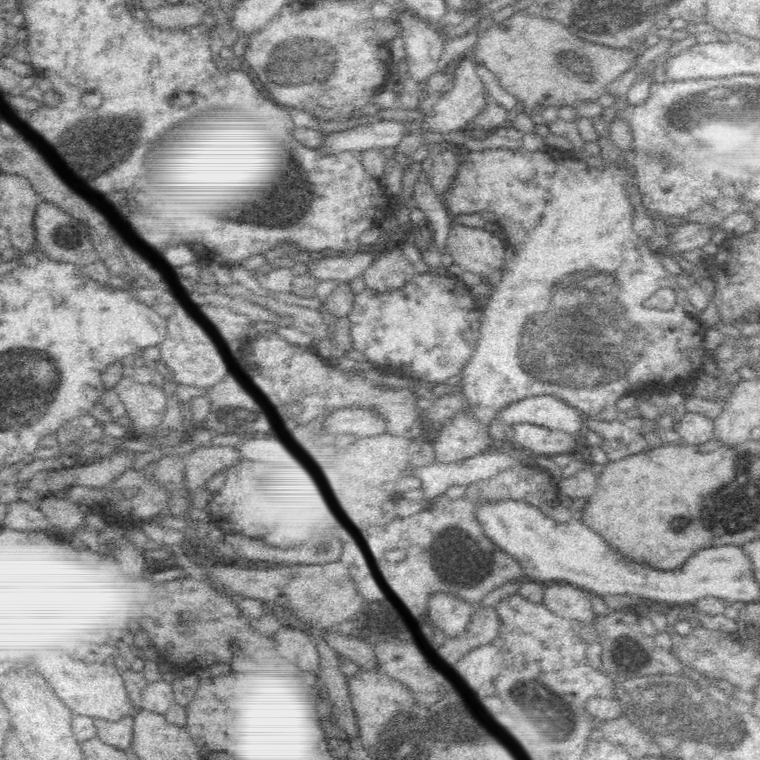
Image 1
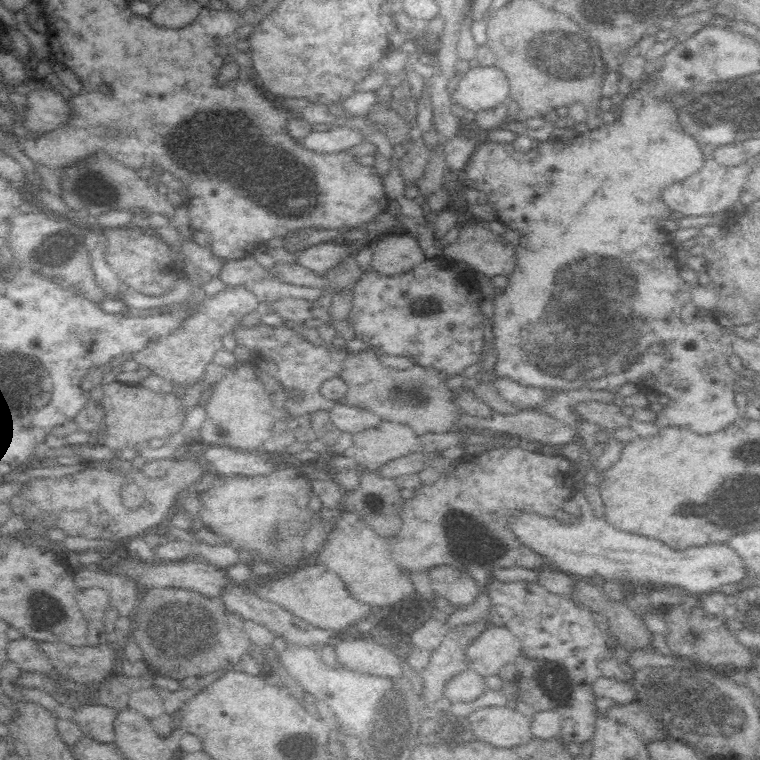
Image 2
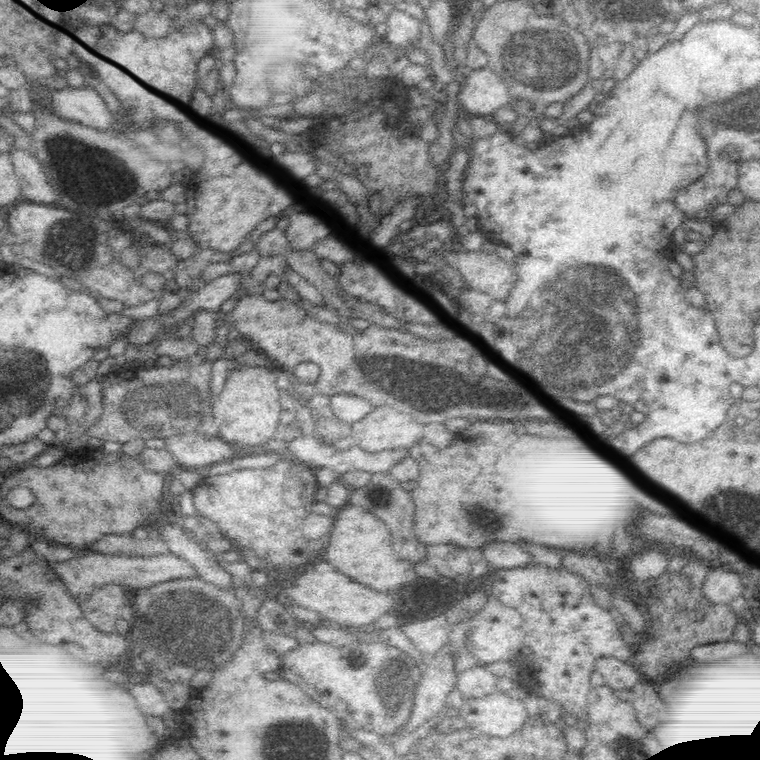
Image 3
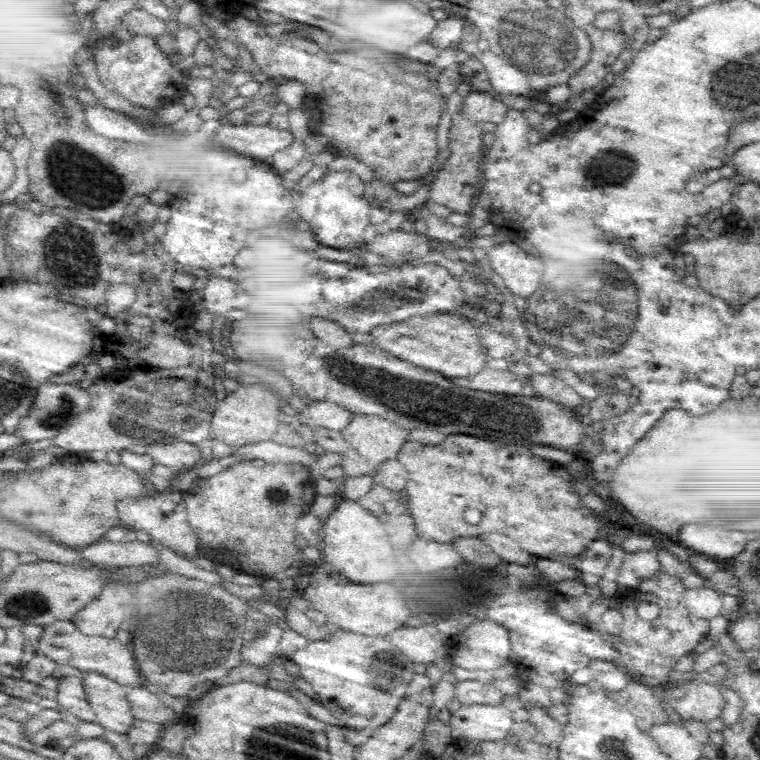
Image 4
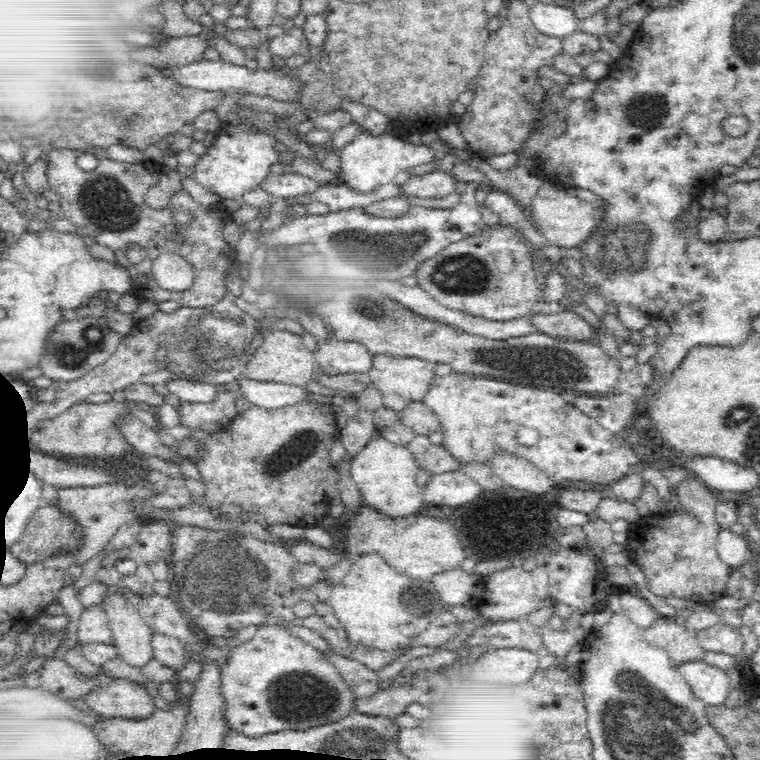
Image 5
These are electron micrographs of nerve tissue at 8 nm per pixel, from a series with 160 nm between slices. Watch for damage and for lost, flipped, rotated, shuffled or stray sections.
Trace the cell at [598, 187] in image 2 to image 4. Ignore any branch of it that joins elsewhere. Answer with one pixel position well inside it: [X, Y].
[613, 204]

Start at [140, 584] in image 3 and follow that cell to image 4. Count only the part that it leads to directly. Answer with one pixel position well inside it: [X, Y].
[41, 592]

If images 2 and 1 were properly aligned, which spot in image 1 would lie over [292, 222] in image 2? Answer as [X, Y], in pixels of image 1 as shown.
[282, 230]

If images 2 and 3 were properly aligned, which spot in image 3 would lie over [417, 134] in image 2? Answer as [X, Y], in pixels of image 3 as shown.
[405, 150]

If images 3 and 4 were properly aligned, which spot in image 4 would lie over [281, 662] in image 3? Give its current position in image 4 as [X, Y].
[278, 666]

